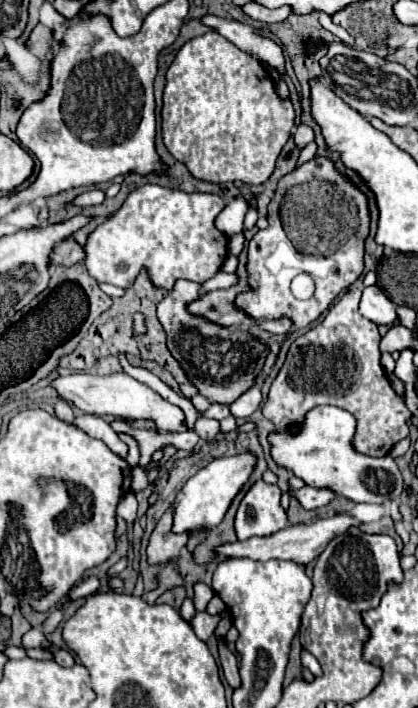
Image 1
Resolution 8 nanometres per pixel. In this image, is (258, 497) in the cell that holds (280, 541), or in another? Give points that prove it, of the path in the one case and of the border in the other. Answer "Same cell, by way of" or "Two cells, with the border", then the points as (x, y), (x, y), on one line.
Two cells, with the border (238, 541), (270, 536), (289, 525)

